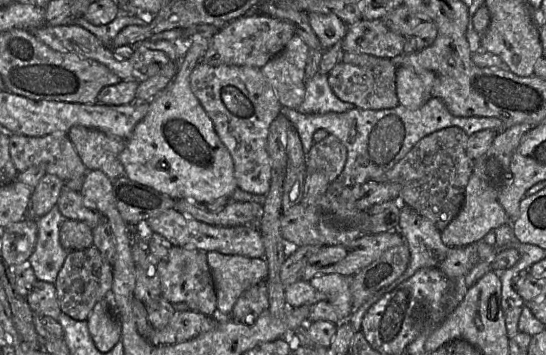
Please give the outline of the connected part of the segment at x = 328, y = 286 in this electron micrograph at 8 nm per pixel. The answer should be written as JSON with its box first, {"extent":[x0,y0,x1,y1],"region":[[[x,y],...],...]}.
{"extent":[308,274,352,319],"region":[[[339,274],[319,275],[308,282],[319,292],[326,295],[326,301],[333,306],[342,319],[352,314],[352,298],[348,278]]]}

